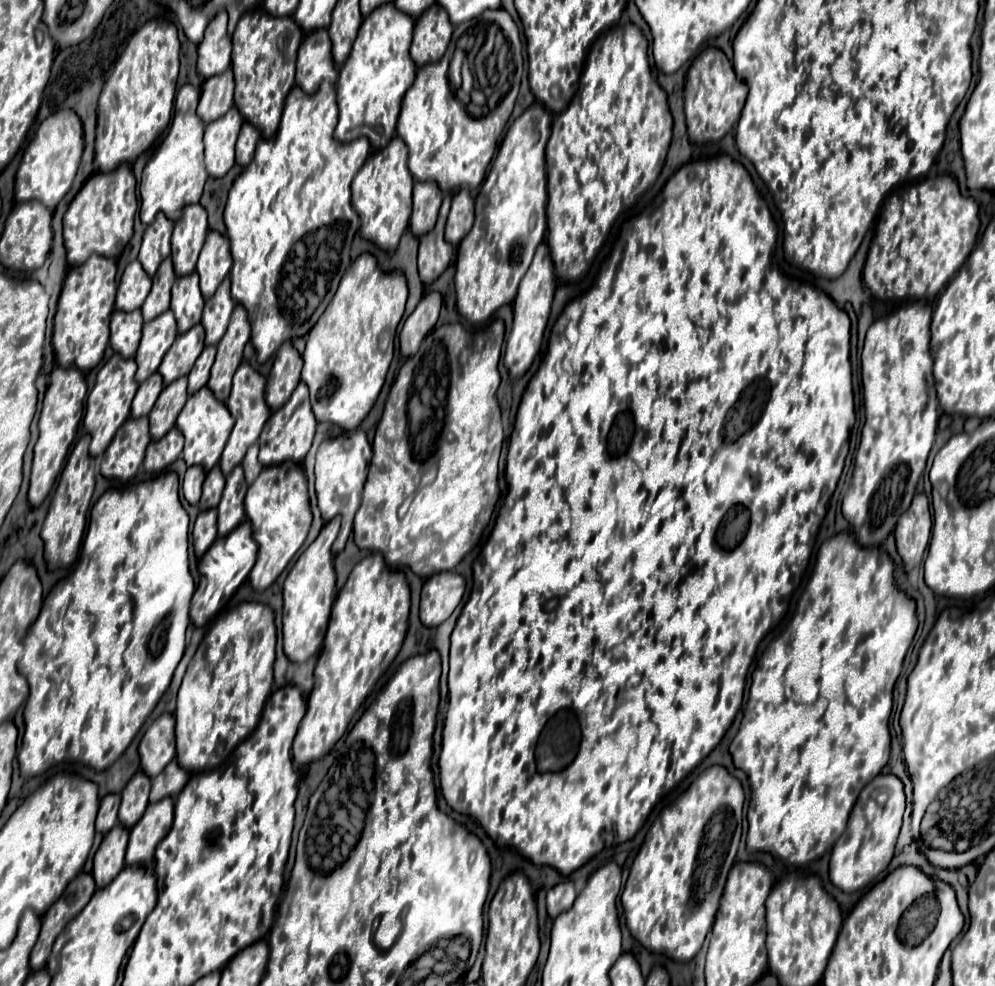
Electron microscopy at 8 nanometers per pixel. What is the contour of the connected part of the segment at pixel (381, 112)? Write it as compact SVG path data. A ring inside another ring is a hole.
M383 4L373 12L373 16L367 16L359 28L359 36L353 44L353 50L347 58L347 62L339 70L337 80L337 104L339 104L339 124L335 128L335 140L337 142L351 142L361 136L369 138L373 150L385 148L389 140L395 136L395 124L401 110L401 100L409 86L415 80L415 64L409 56L409 46L413 38L413 26L415 20L411 16L405 16L405 12L397 10L393 4Z

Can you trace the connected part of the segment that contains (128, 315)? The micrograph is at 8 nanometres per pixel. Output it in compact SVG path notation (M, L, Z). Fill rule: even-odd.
M141 310L113 312L111 316L111 348L123 358L133 358L141 340L143 316Z

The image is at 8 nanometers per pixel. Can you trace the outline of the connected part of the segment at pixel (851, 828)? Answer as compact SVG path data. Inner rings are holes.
M879 774L863 788L857 802L861 804L861 808L865 808L865 814L871 816L865 820L867 828L865 830L861 830L859 826L855 828L853 814L851 814L847 830L841 836L841 840L833 846L831 860L829 860L829 878L831 878L833 886L837 886L839 890L843 890L847 894L851 894L859 888L865 888L889 866L893 852L895 852L899 828L902 826L903 812L905 812L903 784L893 774ZM873 814L875 814L875 818L873 818Z

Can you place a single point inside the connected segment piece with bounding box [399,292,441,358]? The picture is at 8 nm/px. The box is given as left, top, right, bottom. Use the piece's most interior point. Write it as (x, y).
(422, 321)

